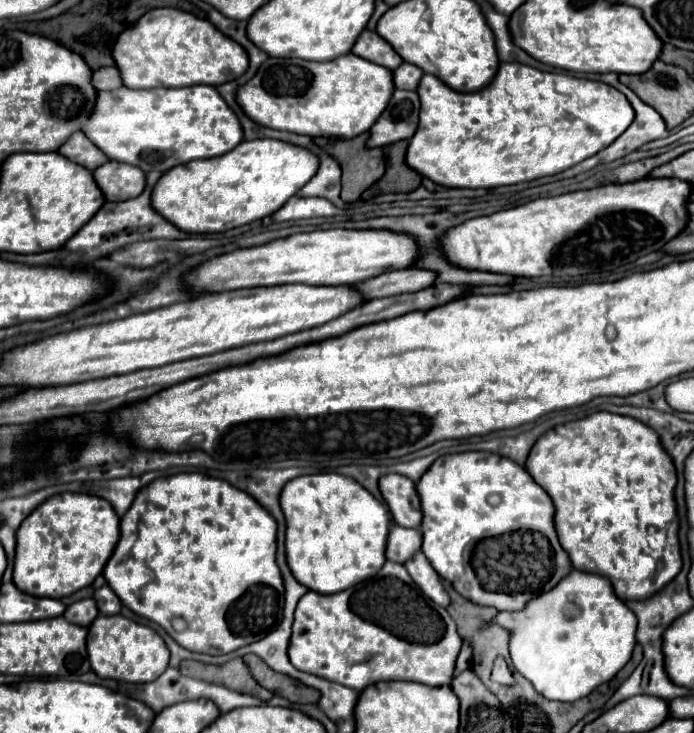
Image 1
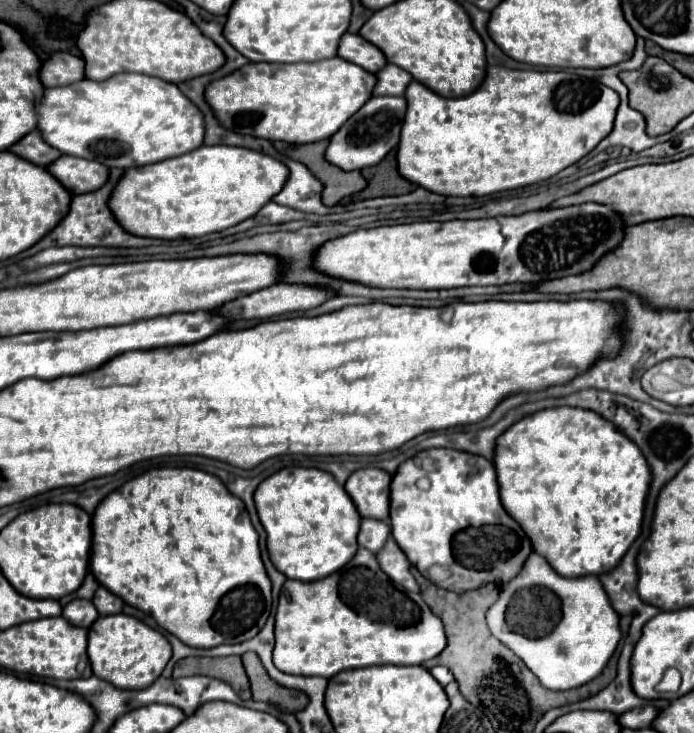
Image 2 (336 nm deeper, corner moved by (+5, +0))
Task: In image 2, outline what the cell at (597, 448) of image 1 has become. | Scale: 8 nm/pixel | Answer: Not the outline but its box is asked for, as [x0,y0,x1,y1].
[493,407,651,577]

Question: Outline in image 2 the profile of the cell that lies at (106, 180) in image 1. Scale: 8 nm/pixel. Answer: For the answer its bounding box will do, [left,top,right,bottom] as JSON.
[47,155,109,195]

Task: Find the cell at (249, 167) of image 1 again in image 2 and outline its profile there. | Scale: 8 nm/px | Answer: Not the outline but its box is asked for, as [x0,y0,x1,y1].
[111,145,287,239]

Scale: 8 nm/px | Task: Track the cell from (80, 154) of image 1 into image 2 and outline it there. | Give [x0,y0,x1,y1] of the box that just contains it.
[9,129,61,167]

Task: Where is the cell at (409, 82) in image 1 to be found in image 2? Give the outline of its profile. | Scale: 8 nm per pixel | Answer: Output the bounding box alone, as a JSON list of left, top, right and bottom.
[373,65,411,95]

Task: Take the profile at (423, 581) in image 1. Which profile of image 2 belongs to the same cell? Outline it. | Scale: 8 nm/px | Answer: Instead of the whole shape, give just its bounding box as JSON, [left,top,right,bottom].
[377,537,419,592]

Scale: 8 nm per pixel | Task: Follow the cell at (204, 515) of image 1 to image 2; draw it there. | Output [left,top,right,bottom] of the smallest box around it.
[89,467,271,647]

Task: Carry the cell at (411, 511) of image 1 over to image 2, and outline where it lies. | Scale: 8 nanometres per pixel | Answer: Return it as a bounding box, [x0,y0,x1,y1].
[343,467,391,521]

